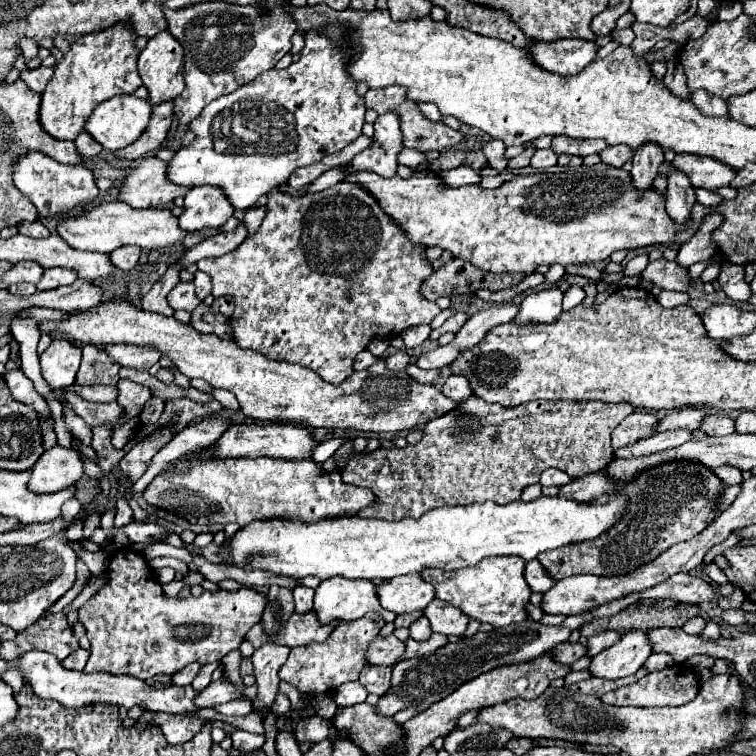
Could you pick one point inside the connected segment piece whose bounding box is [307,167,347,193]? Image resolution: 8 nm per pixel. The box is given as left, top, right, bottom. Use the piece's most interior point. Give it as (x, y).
(335, 175)

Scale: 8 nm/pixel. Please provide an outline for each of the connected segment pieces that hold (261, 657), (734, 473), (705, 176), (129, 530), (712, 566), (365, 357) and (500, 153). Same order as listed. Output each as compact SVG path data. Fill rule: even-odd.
M266 644L258 648L252 654L252 664L254 664L254 676L256 676L256 700L252 700L254 712L260 708L272 708L274 698L278 694L278 670L286 662L290 648L278 646L278 644Z
M722 466L722 468L718 468L718 478L720 478L726 486L742 484L742 472L740 472L738 468L732 468L732 466Z
M678 154L672 160L672 166L690 178L692 188L704 188L712 192L728 186L730 178L736 174L734 170L726 170L722 162L714 162L714 158L698 158L694 154Z
M130 522L126 526L120 528L130 542L142 542L142 544L150 544L156 536L160 536L164 532L162 526L152 524L152 522Z
M713 562L704 566L704 571L708 577L718 585L724 585L728 583L728 579L724 572Z
M362 350L356 358L354 358L354 370L366 370L368 366L374 364L374 356L368 352L368 350Z
M492 138L488 144L482 146L482 152L486 152L486 158L488 158L488 164L502 172L506 168L506 160L504 160L504 142L498 140L498 138Z

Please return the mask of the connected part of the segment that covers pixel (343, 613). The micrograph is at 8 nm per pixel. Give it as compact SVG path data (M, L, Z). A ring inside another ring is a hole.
M328 578L316 588L314 614L320 624L350 622L358 620L368 612L378 612L386 622L394 622L396 614L386 612L378 606L374 598L374 584L370 580L348 580L348 578Z

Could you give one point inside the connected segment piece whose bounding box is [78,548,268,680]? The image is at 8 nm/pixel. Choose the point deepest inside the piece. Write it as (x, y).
(134, 628)

